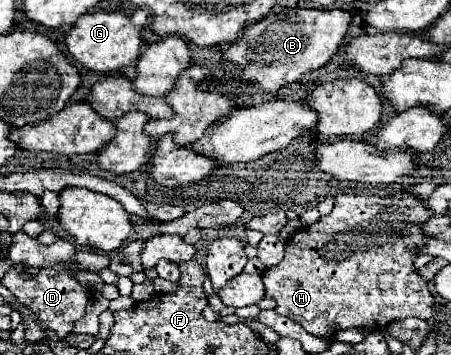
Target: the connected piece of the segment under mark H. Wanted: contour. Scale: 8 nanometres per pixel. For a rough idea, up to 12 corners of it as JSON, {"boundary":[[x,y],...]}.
{"boundary":[[335,196],[268,267],[308,333],[432,317],[426,203]]}

